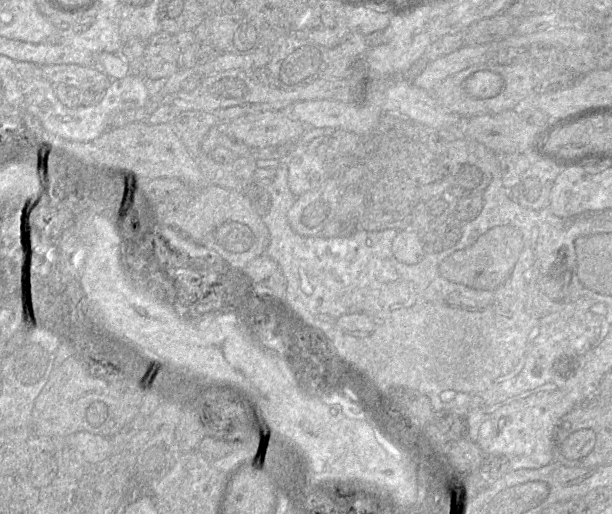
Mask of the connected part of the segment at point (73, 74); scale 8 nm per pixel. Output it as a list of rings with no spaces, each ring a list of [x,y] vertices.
[[[57,64],[41,66],[42,75],[53,84],[67,84],[80,90],[107,90],[111,79],[96,66]]]

